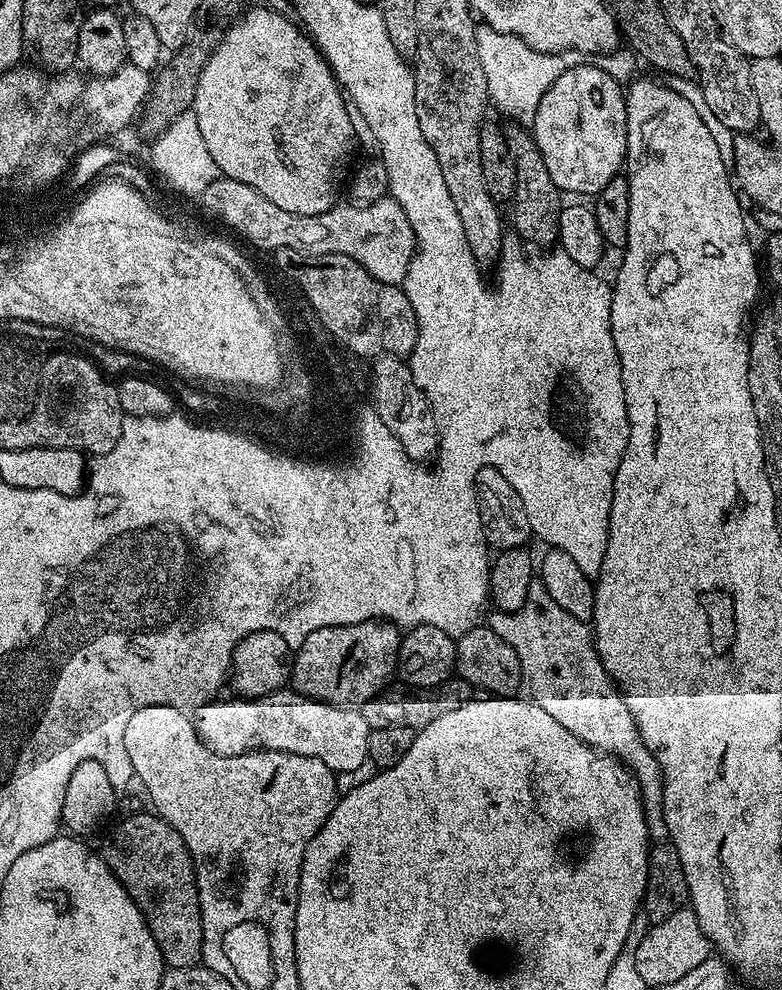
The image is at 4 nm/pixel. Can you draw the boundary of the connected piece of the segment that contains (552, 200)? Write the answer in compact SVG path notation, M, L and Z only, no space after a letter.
M509 123L507 127L503 129L503 134L506 138L506 146L510 150L510 158L514 158L516 178L516 189L510 201L510 207L512 207L510 224L511 227L512 224L516 227L515 235L525 245L537 244L540 247L537 249L544 250L555 245L560 238L562 193L558 186L554 186L554 178L550 178L550 170L546 170L546 162L542 162L542 154L538 150L531 131L514 123Z

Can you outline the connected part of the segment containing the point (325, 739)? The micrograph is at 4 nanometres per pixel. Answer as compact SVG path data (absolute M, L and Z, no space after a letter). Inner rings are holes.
M295 690L271 692L268 696L255 698L220 699L201 703L194 712L200 741L212 752L227 756L261 750L302 754L326 762L335 773L355 770L369 759L368 743L372 729L359 707L324 704Z

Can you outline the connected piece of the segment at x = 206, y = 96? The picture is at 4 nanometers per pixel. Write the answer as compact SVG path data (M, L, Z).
M272 8L246 12L221 35L220 45L210 54L210 62L198 78L191 111L196 113L202 129L202 142L206 142L206 150L210 150L210 158L214 158L221 173L254 186L274 206L303 216L322 214L338 203L336 195L349 175L348 155L358 148L354 126L350 126L349 101L328 61L295 19L287 20Z

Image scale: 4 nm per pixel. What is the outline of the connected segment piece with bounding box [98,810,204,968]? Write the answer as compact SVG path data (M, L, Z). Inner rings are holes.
M147 811L118 821L98 851L143 914L150 934L154 934L154 942L158 942L165 965L168 968L194 968L203 961L204 955L202 914L192 855L182 834L178 834L170 822L157 816L155 811Z

